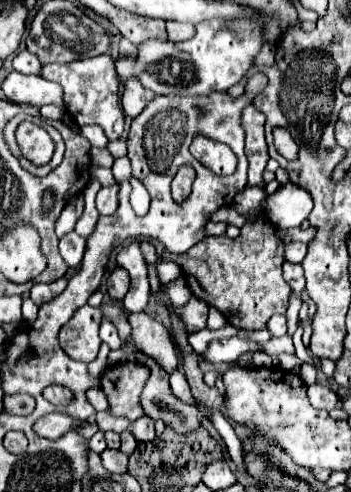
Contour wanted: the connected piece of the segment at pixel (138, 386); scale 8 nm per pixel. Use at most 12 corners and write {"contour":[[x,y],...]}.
{"contour":[[137,362],[107,368],[101,390],[109,414],[145,416],[141,390],[151,370]]}

